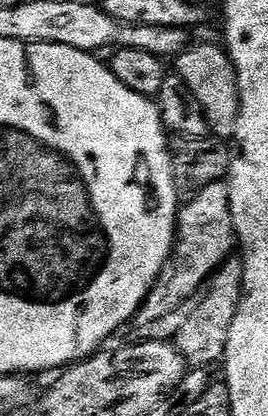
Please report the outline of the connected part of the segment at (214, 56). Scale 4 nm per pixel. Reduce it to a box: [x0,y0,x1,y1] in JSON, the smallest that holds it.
[174,42,239,140]

